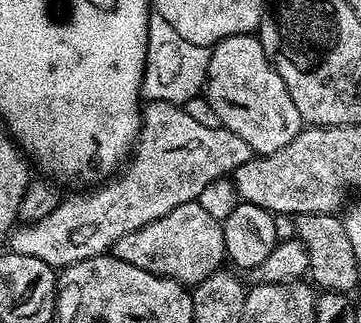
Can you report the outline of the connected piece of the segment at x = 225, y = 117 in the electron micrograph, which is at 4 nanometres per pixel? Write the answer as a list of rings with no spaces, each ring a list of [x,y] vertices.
[[[235,34],[213,45],[203,92],[215,114],[219,114],[221,127],[231,130],[231,134],[239,134],[258,156],[270,156],[275,150],[283,150],[302,130],[299,110],[295,110],[295,102],[291,102],[291,94],[287,94],[283,78],[279,78],[256,35]]]

